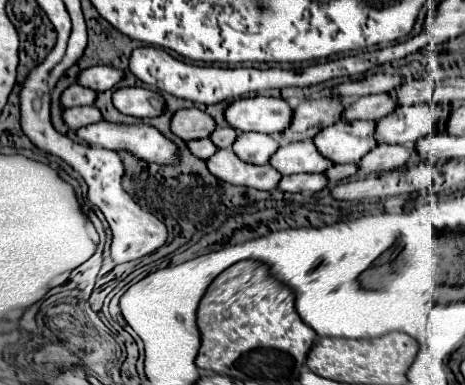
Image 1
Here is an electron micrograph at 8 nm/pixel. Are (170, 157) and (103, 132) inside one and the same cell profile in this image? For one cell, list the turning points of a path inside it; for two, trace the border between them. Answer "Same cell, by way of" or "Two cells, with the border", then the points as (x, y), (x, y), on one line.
Same cell, by way of (159, 141)

